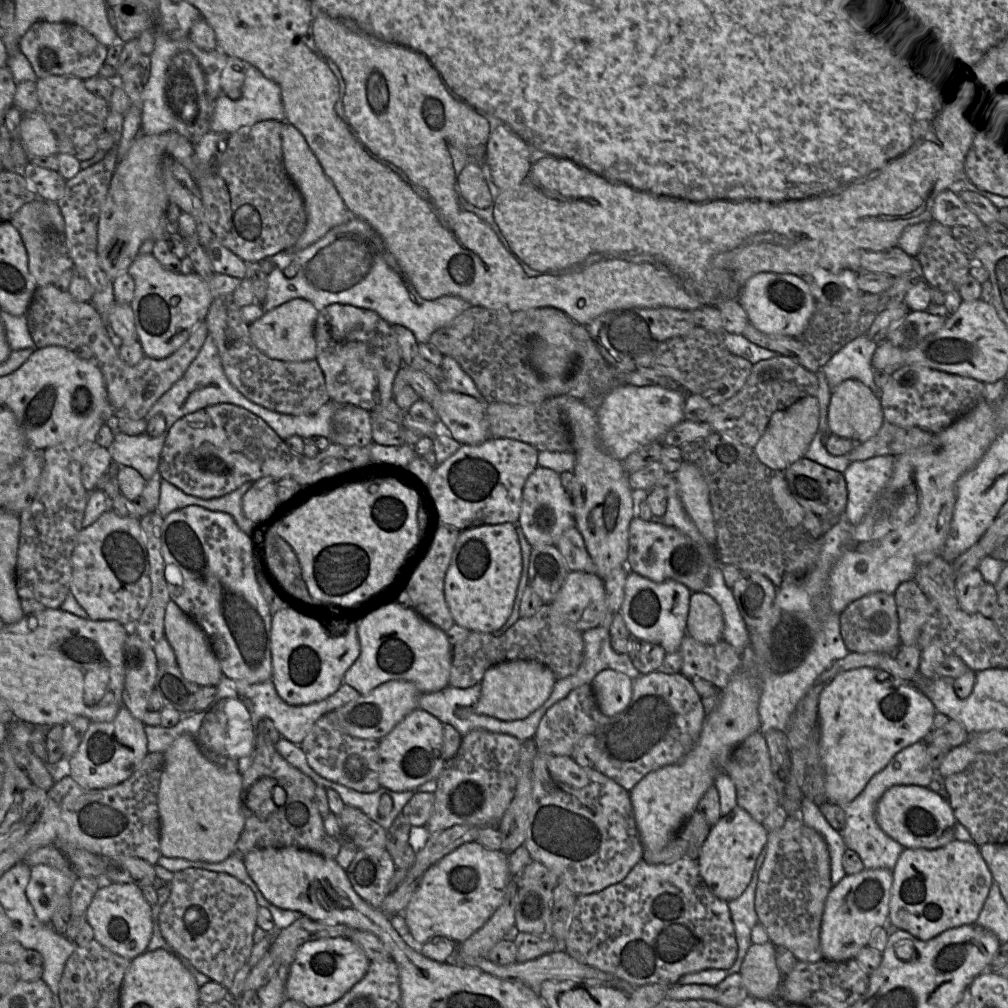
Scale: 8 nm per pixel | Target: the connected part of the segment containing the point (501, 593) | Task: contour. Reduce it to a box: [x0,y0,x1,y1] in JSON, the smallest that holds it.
[444,523,521,632]

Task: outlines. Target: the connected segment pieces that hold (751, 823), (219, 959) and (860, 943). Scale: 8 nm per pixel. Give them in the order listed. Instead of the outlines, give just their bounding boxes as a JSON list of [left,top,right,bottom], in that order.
[[697,806,768,903],[159,868,258,989],[820,869,893,961]]

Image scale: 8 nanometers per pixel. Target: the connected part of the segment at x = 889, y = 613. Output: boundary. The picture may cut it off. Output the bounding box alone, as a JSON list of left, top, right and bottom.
[840,592,901,654]

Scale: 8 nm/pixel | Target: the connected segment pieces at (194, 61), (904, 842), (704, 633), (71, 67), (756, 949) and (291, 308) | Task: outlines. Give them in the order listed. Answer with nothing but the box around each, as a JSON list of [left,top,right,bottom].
[[165,51,214,144],[875,785,956,849],[687,592,724,645],[20,21,108,80],[739,941,784,1000],[249,299,319,362]]

